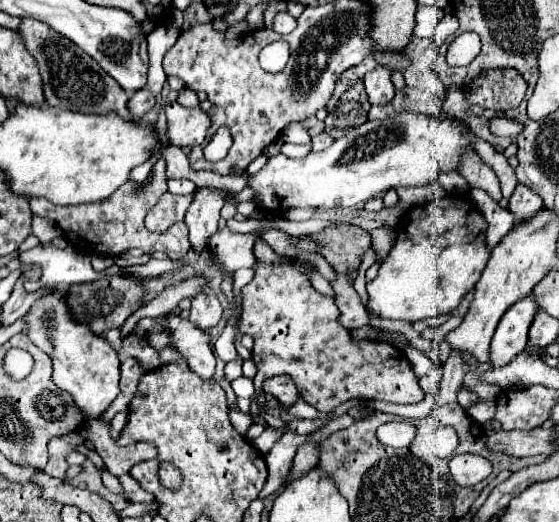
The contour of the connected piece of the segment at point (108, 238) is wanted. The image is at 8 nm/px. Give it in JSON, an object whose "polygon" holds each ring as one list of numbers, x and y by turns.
{"polygon":[[160,158,154,164,154,180,140,194,136,194,134,182,126,182,122,188,118,188,118,192,114,192,114,196,110,196,110,200,100,200,98,204,54,206,44,198,34,198,34,200,30,200,30,210,32,210,32,216,42,216,42,218,56,222,62,228,64,236,70,240,70,244,74,244,76,248,82,248,82,250,86,248,90,252,118,256,132,248,144,248,148,254,154,254,160,250,160,252,166,252,172,260,180,260,190,250,188,228,184,222,178,222,178,224,170,226,168,232,158,234,158,240,154,240,154,234,148,232,144,226,144,216,166,190,168,190,166,188,166,162]]}

